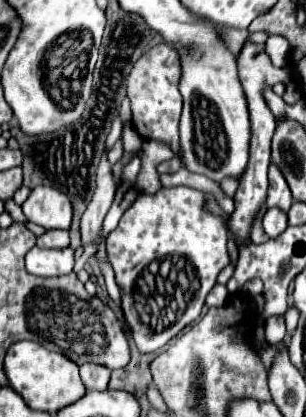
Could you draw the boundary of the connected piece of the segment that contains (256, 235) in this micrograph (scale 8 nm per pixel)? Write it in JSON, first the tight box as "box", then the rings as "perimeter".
{"box":[250,207,268,243],"perimeter":[[[266,207],[260,211],[260,215],[258,215],[258,219],[254,221],[254,225],[252,225],[252,231],[250,231],[250,239],[252,239],[252,243],[262,243],[262,241],[266,241],[268,237],[266,237],[266,233],[262,231],[262,225],[260,225],[260,219],[262,219],[262,215],[266,213]]]}

